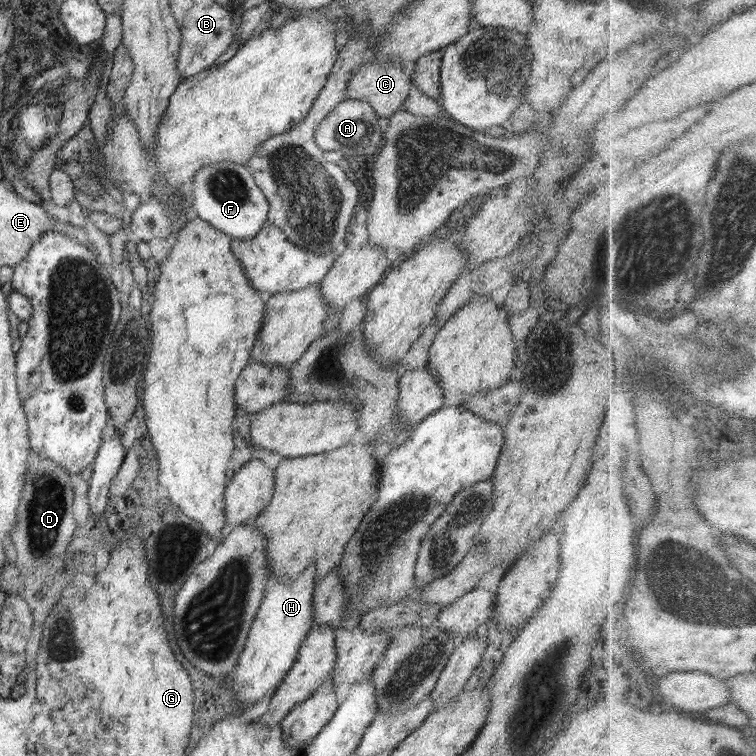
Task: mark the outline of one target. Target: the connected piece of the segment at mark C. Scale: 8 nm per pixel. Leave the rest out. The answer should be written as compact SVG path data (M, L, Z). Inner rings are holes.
M364 62L348 81L347 99L368 102L384 118L400 111L414 85L402 62Z

